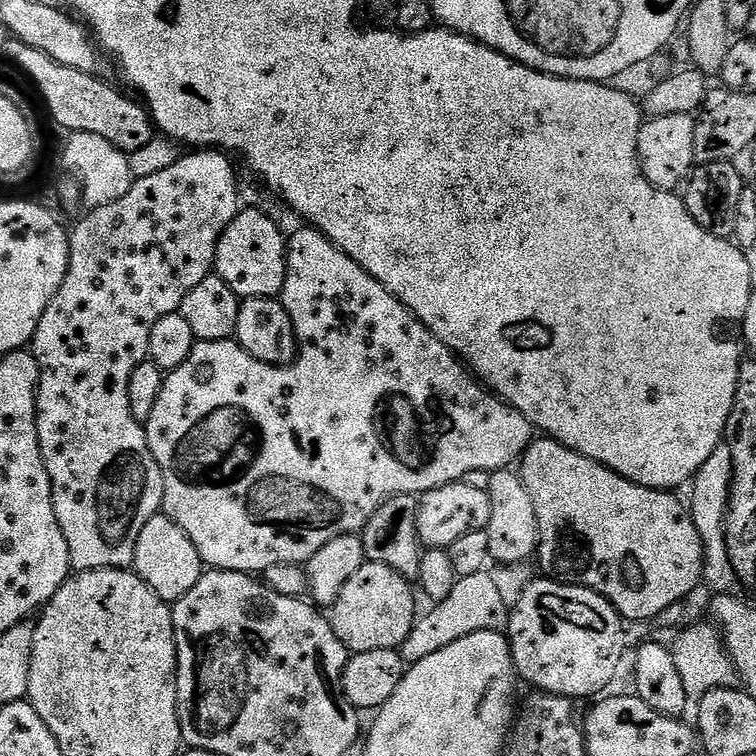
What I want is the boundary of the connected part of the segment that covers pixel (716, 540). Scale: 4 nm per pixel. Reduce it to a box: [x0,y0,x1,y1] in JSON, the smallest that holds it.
[690,444,738,595]

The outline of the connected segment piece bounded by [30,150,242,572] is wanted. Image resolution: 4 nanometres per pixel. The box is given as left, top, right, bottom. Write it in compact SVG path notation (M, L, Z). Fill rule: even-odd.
M196 150L191 153L181 155L178 162L174 162L174 166L169 166L167 170L161 170L159 174L150 174L150 178L142 178L135 181L132 189L122 198L118 198L118 202L110 202L101 208L91 209L87 213L88 217L85 220L80 220L76 224L76 229L71 229L68 237L68 269L66 270L66 278L62 282L62 286L58 286L58 294L54 294L54 298L50 302L50 306L46 306L46 314L42 314L42 318L38 322L38 330L34 334L30 345L30 351L35 356L38 366L40 367L40 384L36 388L36 425L38 426L38 442L42 450L42 458L44 465L48 471L48 477L52 483L52 501L54 502L54 514L58 518L58 526L62 526L62 534L66 538L66 546L70 550L70 562L72 568L76 572L89 572L95 568L122 568L125 570L131 569L136 562L136 543L138 542L138 534L142 534L142 526L146 526L146 522L150 522L150 518L157 515L161 511L164 503L164 479L162 478L162 470L158 466L158 462L154 458L154 454L148 445L148 435L144 432L144 425L140 424L134 418L134 414L130 414L130 374L134 374L134 370L142 361L149 359L148 347L150 346L150 330L154 326L154 322L158 322L158 318L166 318L166 314L171 312L179 312L182 302L186 298L186 294L190 294L190 290L194 290L194 286L198 286L198 282L202 282L202 278L213 275L216 266L216 247L222 238L222 234L226 230L226 226L230 222L234 222L234 218L242 210L240 204L240 188L236 185L236 168L231 164L229 157L220 150Z

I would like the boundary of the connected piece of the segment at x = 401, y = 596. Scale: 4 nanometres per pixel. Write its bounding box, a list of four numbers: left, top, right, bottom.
[330,562,417,654]

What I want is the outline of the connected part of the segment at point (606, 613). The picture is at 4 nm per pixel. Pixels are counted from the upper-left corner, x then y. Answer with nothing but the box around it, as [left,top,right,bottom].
[506,578,625,702]

